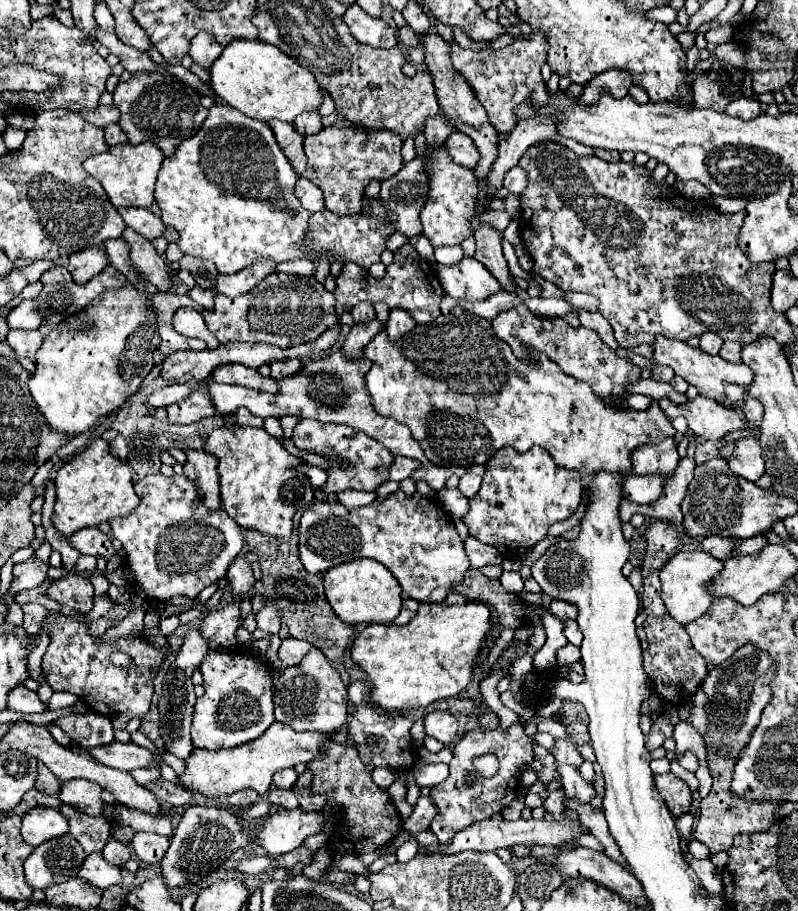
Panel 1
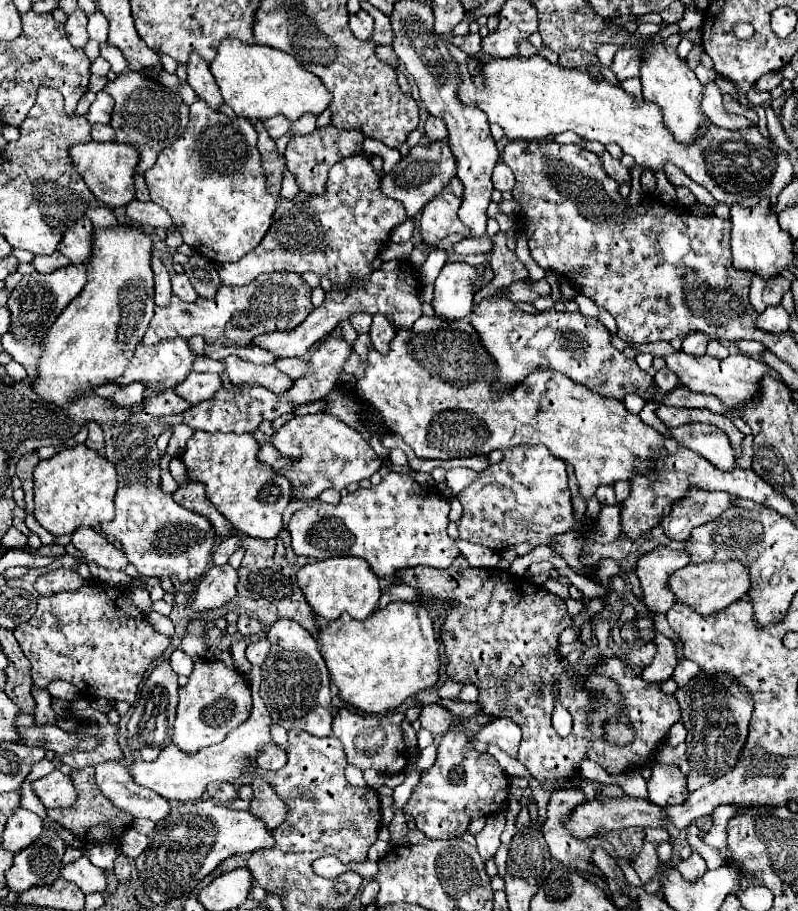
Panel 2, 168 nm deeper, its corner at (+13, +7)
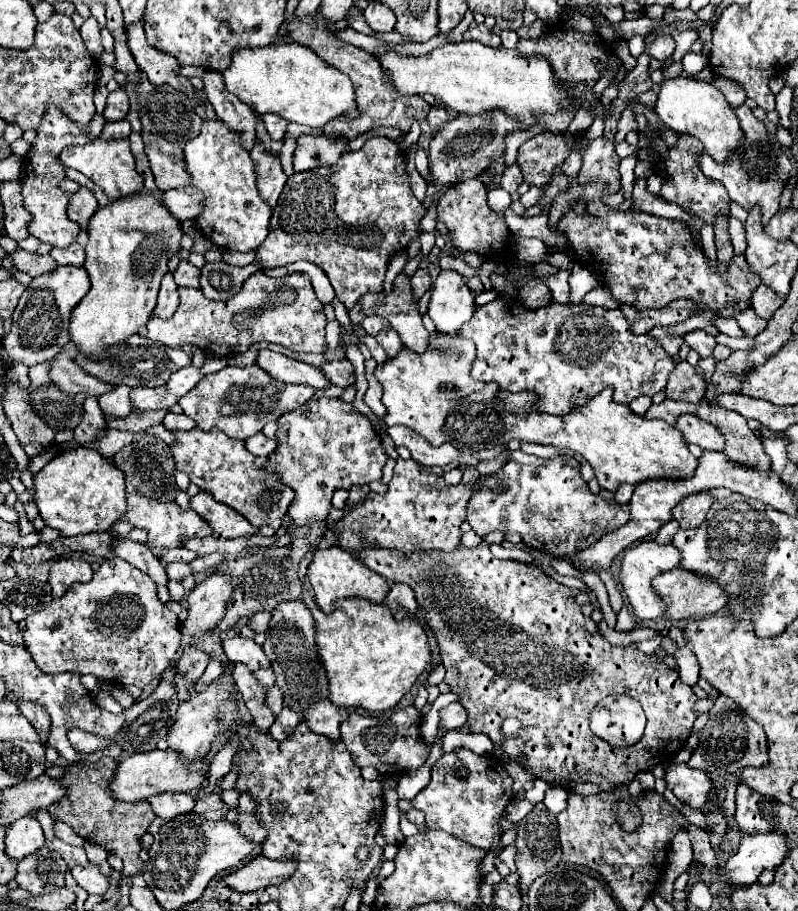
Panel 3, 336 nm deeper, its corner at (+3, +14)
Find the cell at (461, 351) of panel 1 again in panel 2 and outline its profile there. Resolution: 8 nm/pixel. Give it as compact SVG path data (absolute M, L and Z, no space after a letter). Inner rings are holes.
M433 315L419 317L411 329L399 329L387 355L381 355L375 347L369 349L365 375L357 379L357 393L379 411L387 429L399 433L419 459L455 459L489 455L495 449L509 449L513 445L545 445L551 455L573 465L579 493L586 500L593 497L599 485L613 485L637 471L647 471L655 459L653 449L667 453L663 449L663 435L643 423L639 415L629 413L621 401L601 397L563 377L563 373L535 369L509 391L495 391L495 377L495 359L483 347L473 325L467 319L447 321Z

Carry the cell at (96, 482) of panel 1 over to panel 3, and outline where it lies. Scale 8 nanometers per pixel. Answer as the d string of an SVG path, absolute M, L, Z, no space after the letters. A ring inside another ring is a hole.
M91 448L61 452L35 474L33 482L39 516L49 528L59 530L61 536L111 530L111 526L127 512L123 472Z

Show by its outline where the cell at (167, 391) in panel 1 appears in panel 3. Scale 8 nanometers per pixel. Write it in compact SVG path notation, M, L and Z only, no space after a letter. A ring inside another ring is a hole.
M117 386L109 394L103 394L99 398L101 412L105 420L109 418L123 418L131 412L131 402L129 402L129 386Z

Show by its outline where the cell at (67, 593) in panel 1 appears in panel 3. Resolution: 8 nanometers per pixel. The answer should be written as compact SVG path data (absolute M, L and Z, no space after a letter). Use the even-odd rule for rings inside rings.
M63 558L51 566L49 584L53 588L53 598L59 598L75 582L89 582L93 576L91 564L83 558Z

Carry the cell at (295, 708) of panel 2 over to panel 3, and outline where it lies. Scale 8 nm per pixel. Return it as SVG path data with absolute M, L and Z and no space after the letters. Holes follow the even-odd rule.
M287 600L287 602L281 602L277 610L273 610L273 618L269 622L263 650L271 660L271 668L277 676L277 684L285 694L283 696L285 706L295 708L305 718L305 722L309 722L309 728L315 734L327 736L329 740L337 740L339 708L327 700L327 678L315 650L313 616L303 600Z

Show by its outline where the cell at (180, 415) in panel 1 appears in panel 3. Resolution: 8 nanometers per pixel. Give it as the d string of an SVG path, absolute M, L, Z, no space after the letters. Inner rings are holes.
M161 386L161 388L133 388L129 398L131 398L133 406L139 410L157 410L157 408L169 410L171 406L177 404L177 396L169 394L165 390L165 386Z

